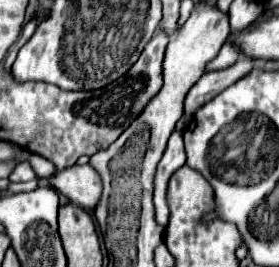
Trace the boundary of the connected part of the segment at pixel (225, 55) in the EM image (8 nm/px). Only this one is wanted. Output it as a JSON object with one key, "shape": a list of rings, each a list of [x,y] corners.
{"shape":[[[225,43],[223,47],[220,49],[217,57],[213,59],[213,61],[209,61],[207,63],[207,71],[217,71],[217,69],[225,69],[225,67],[229,67],[229,65],[233,65],[237,59],[241,57],[241,53],[239,53],[239,49],[235,49],[231,43]]]}

